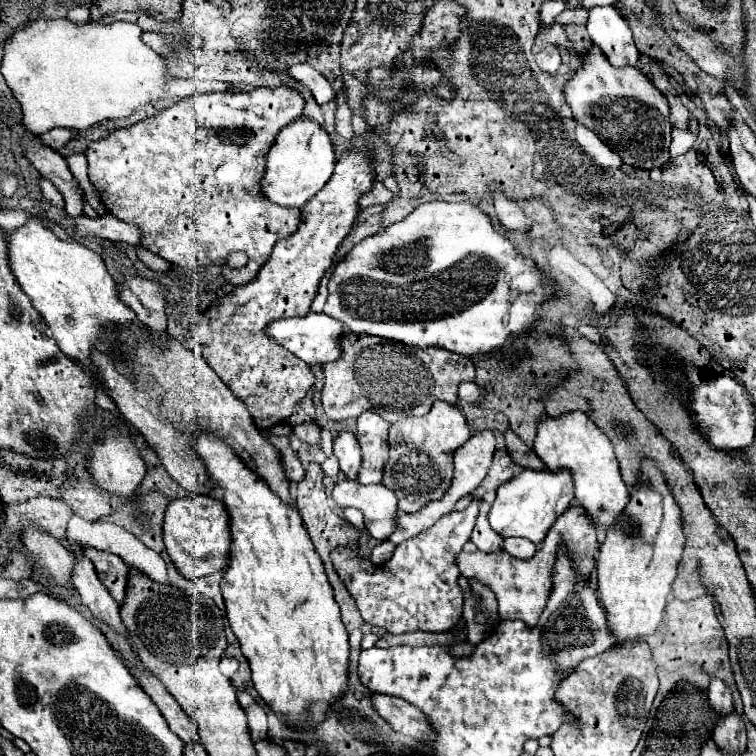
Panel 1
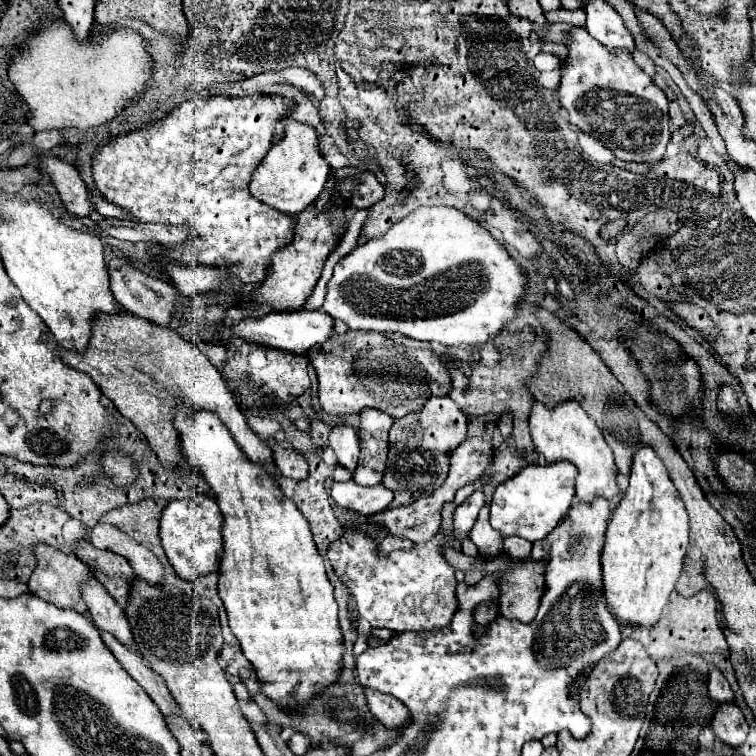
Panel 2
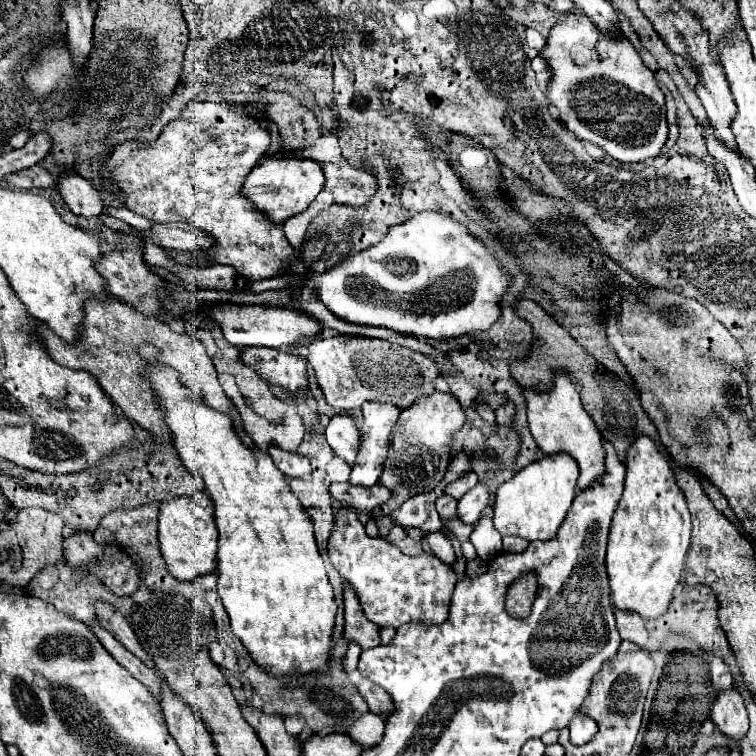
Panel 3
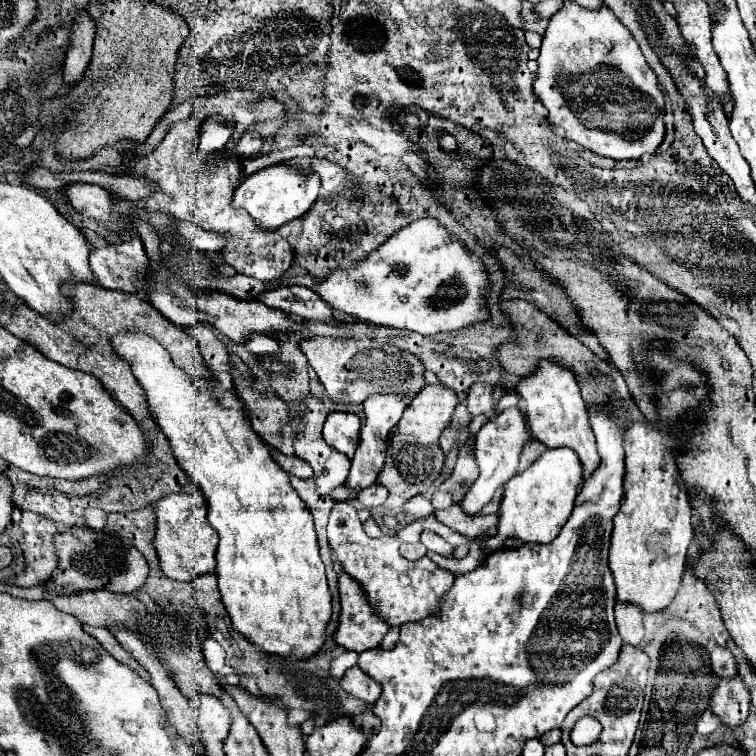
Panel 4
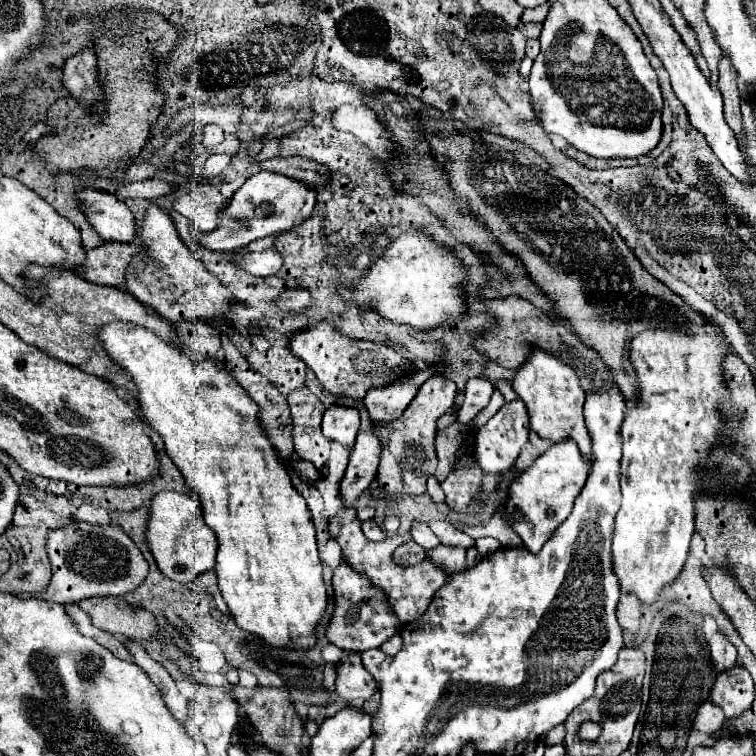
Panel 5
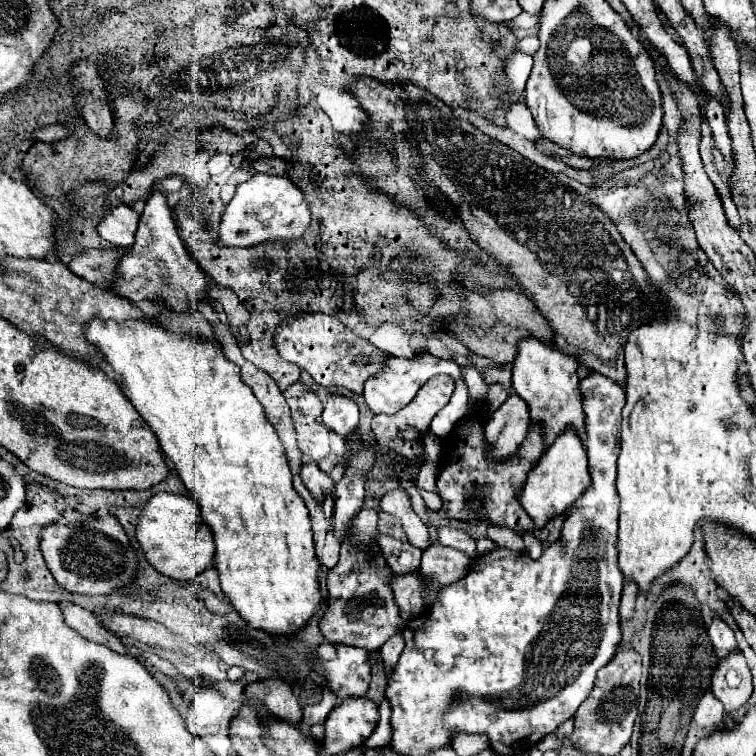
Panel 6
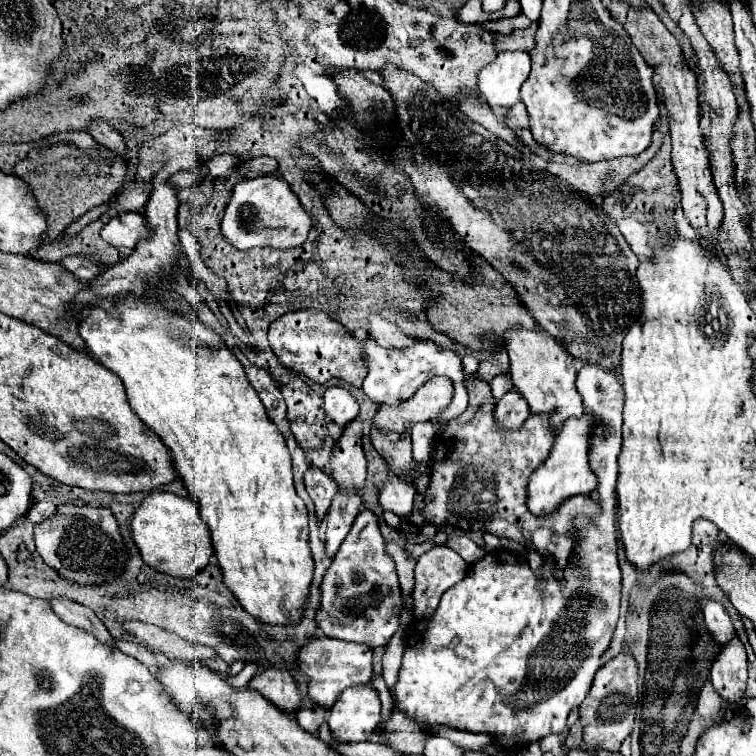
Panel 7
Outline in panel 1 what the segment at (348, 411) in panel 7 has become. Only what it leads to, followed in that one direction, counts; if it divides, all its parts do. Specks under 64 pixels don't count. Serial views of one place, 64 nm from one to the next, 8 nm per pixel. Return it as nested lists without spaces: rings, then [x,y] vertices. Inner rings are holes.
[[[338,432],[334,438],[334,456],[340,460],[340,470],[346,478],[356,480],[360,466],[360,446],[352,432]]]

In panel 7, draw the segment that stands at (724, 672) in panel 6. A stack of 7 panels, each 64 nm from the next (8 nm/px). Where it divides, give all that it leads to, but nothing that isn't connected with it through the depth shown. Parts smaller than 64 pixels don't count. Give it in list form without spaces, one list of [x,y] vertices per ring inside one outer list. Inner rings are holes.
[[[734,636],[716,656],[710,670],[710,680],[724,700],[736,702],[744,696],[746,690],[746,670],[746,648],[740,644],[740,638]]]

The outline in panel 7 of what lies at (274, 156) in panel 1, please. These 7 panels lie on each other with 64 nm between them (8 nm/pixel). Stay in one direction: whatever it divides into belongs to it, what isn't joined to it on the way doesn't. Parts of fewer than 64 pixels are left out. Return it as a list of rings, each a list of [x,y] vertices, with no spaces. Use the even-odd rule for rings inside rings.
[[[272,174],[240,180],[232,190],[232,198],[222,220],[224,238],[238,250],[248,250],[256,246],[290,250],[306,242],[310,228],[312,218],[304,212],[298,196],[290,190],[286,180]]]

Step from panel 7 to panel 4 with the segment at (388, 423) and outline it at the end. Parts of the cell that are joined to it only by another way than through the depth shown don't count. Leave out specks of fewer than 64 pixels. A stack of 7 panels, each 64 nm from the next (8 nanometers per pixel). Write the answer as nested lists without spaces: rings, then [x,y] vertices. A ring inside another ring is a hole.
[[[426,384],[406,406],[400,422],[396,428],[392,428],[392,436],[388,438],[388,452],[386,452],[386,464],[378,476],[378,484],[388,488],[390,496],[384,504],[386,512],[396,514],[402,510],[406,500],[426,494],[434,488],[434,482],[440,476],[440,470],[444,466],[444,454],[438,446],[438,438],[442,430],[450,424],[452,412],[458,406],[456,392],[446,384]]]

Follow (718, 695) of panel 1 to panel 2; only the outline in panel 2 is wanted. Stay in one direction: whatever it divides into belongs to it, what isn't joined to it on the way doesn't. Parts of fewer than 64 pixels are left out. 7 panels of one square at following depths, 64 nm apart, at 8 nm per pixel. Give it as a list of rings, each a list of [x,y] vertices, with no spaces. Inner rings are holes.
[[[712,668],[708,674],[708,692],[716,702],[730,702],[734,698],[728,680],[718,668]]]

